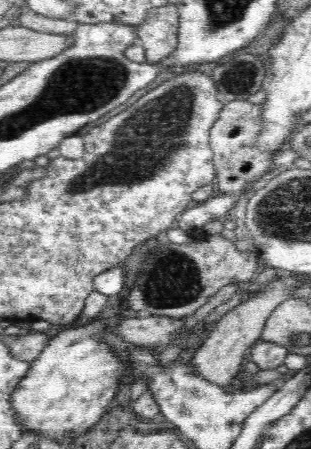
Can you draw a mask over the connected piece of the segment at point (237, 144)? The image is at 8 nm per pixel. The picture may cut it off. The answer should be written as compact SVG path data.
M248 100L224 102L209 133L218 191L237 196L240 192L244 193L250 189L256 179L269 171L276 153L270 154L256 148L256 137L262 128L260 104L253 104Z

